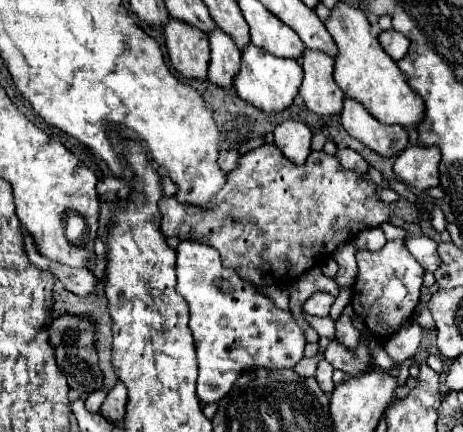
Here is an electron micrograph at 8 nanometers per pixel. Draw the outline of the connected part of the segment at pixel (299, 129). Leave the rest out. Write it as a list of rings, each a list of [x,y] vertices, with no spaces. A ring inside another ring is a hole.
[[[285,120],[281,122],[275,132],[275,146],[291,160],[291,162],[305,162],[311,146],[311,130],[303,122]]]

